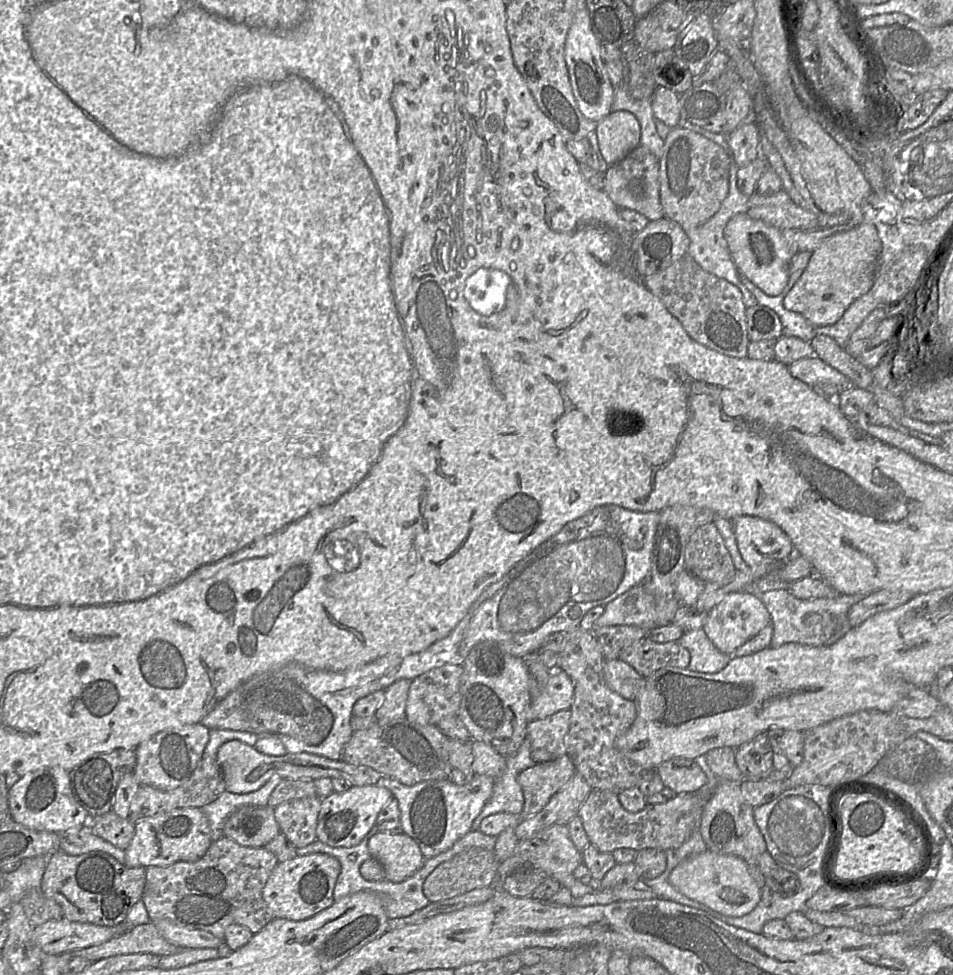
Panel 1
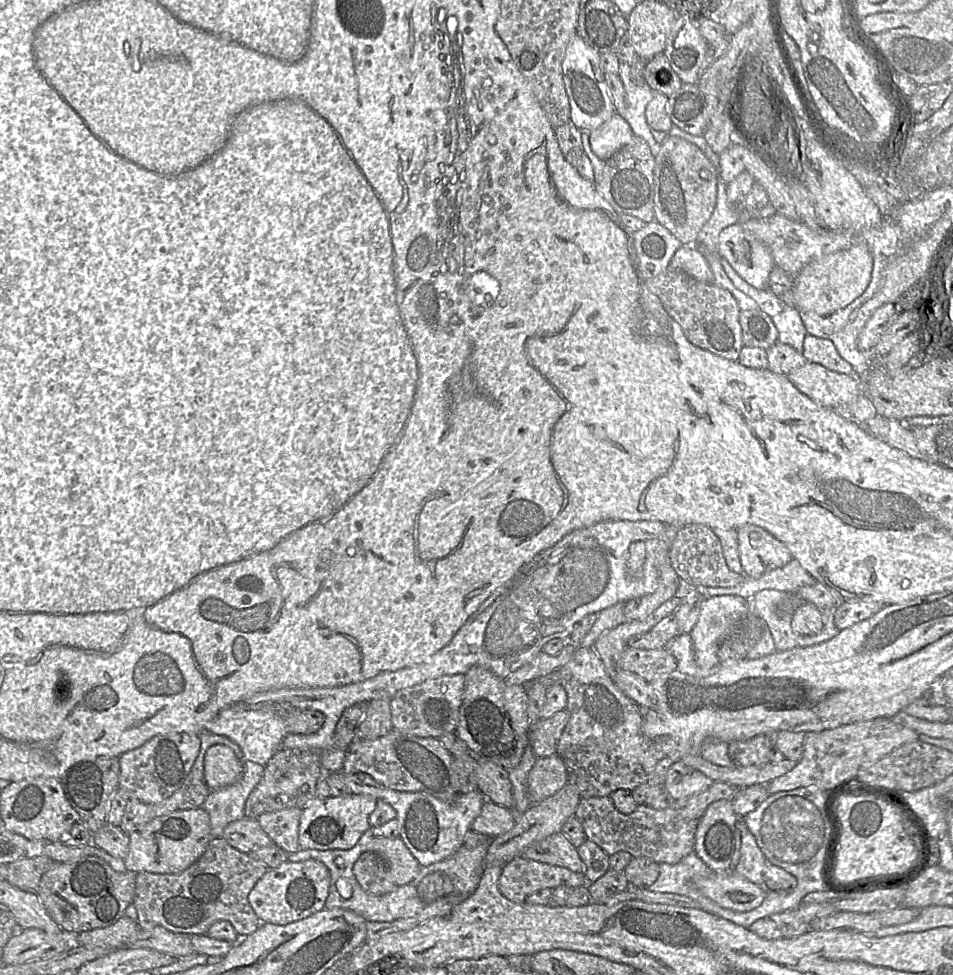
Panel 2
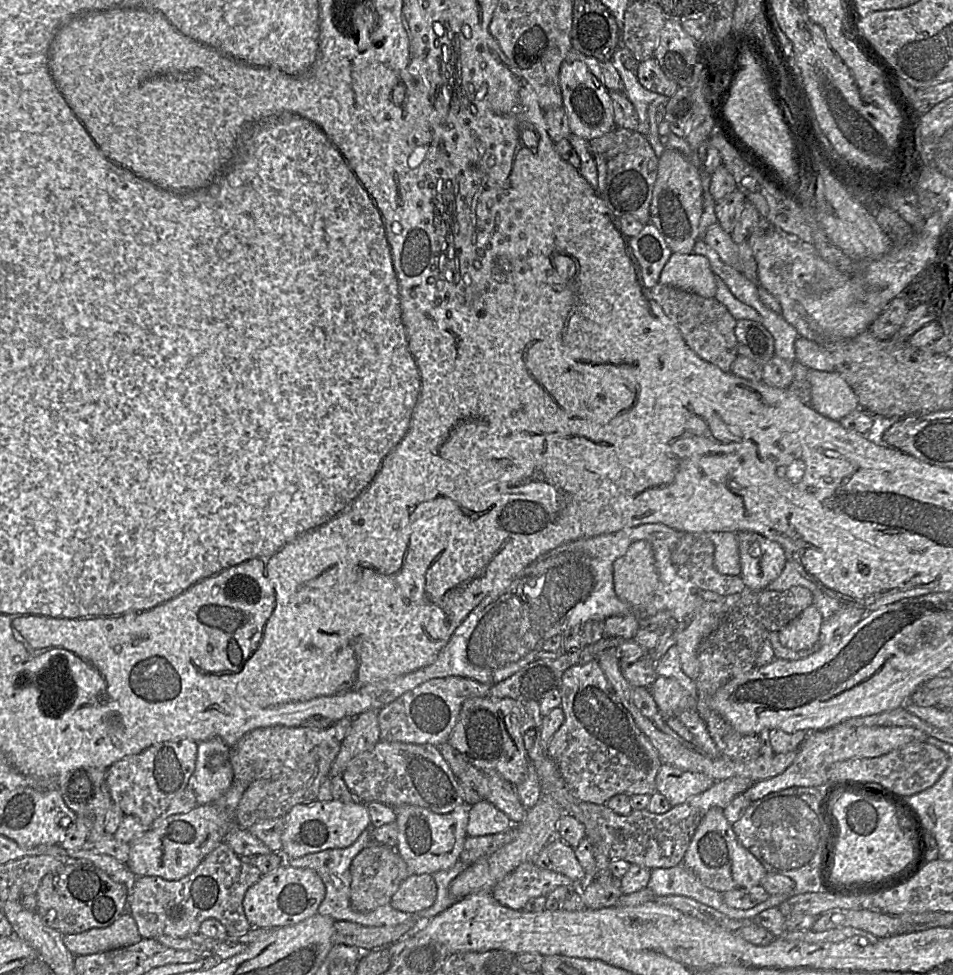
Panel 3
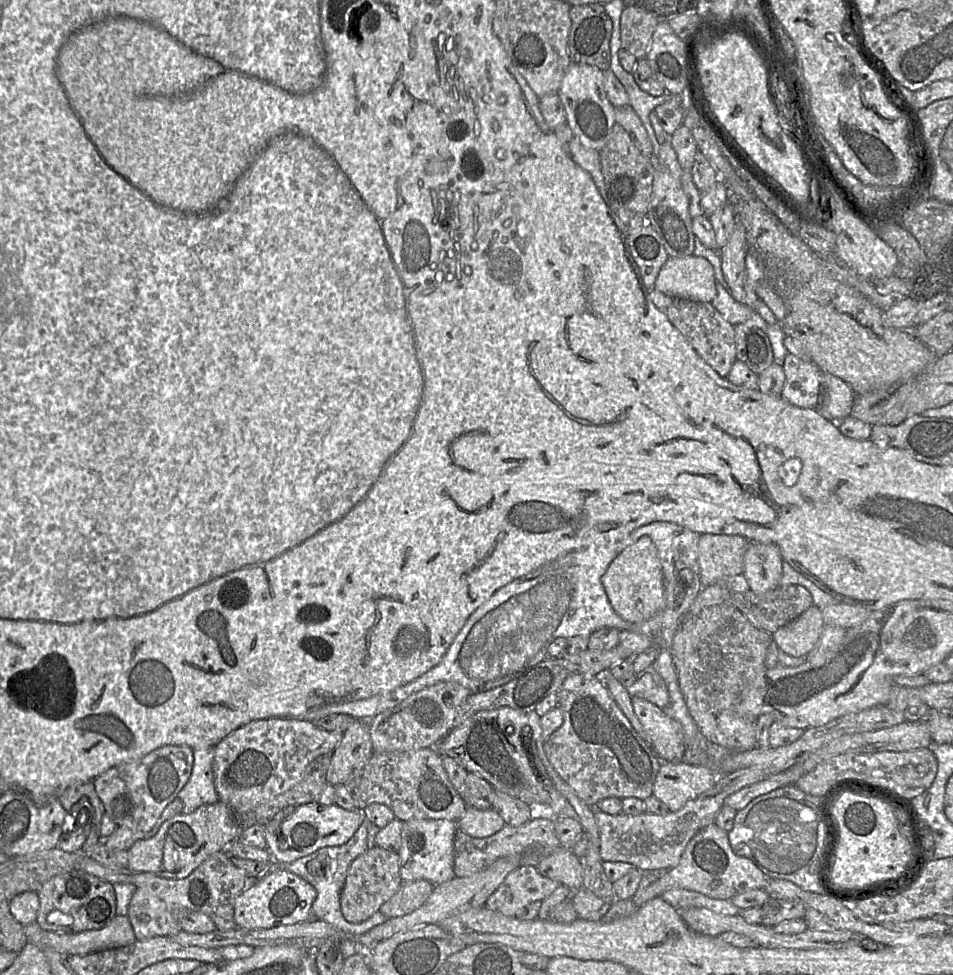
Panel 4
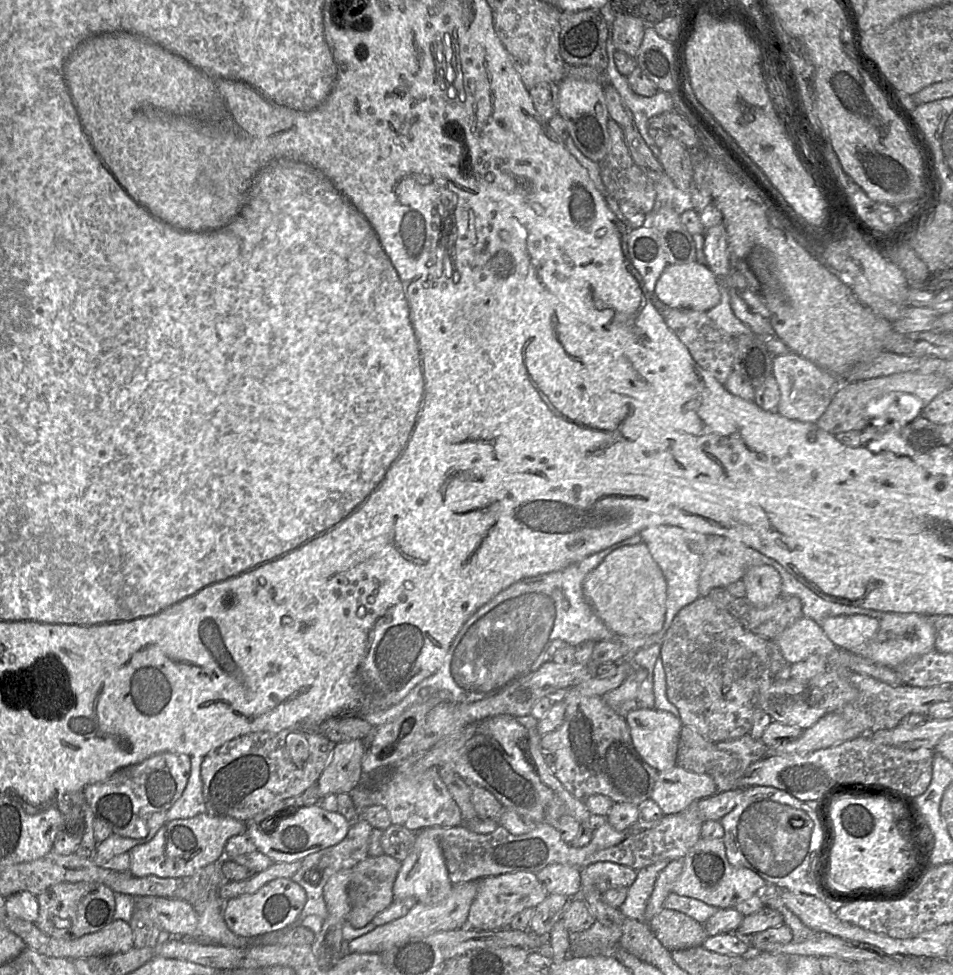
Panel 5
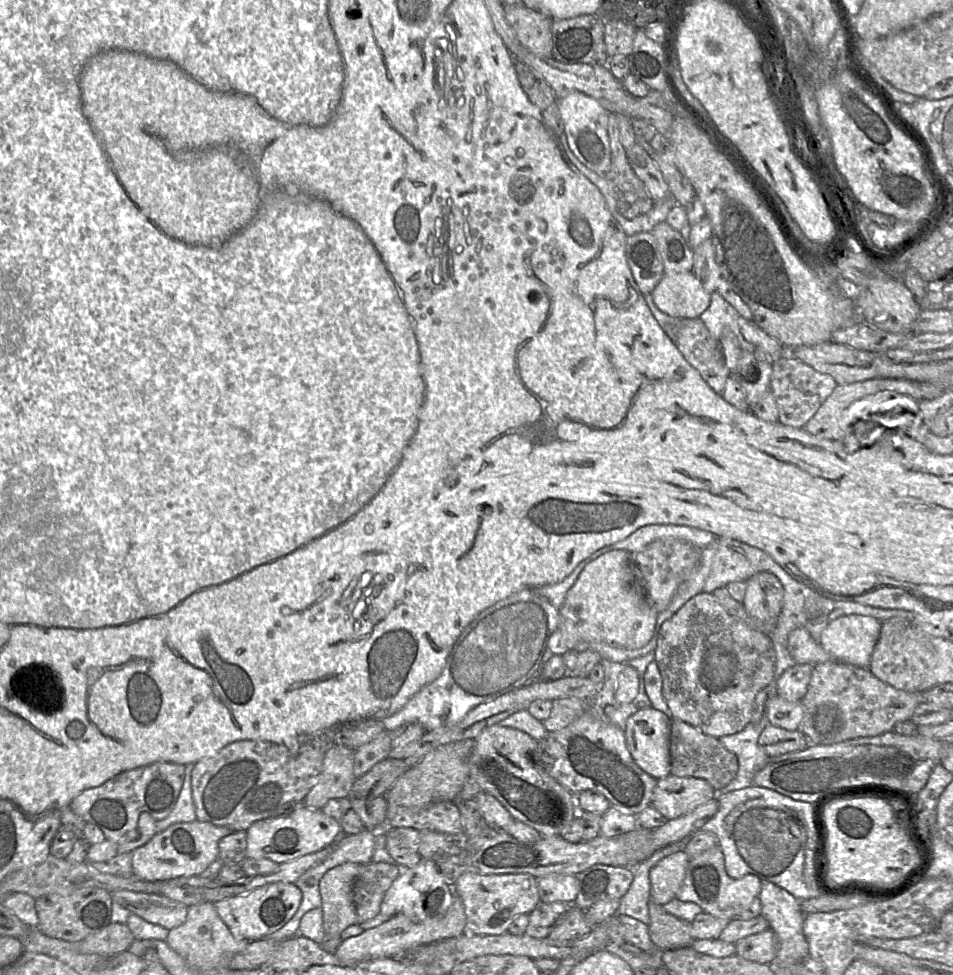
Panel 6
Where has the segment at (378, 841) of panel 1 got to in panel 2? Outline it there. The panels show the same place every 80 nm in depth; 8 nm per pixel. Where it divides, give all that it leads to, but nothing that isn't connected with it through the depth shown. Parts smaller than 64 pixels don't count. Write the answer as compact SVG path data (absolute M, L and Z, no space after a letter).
M373 837L367 850L380 855L387 862L391 880L397 886L410 883L420 871L419 862L400 837Z

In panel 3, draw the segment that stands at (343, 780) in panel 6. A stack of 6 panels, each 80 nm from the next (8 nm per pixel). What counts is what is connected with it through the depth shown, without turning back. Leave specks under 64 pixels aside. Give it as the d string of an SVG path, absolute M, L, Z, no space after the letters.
M368 710L354 717L331 765L329 777L342 775L354 757L370 750L379 740L378 710Z

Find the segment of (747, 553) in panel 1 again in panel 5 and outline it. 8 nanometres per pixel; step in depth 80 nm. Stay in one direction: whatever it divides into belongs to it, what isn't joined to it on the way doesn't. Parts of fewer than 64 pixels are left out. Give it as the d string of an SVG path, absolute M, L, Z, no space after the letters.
M752 566L742 579L746 587L745 598L755 607L767 607L781 595L781 576L773 566Z

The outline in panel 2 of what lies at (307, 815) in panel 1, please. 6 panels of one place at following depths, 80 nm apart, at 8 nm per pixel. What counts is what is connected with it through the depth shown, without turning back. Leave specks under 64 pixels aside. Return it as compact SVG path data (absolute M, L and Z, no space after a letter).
M286 808L264 813L257 820L272 843L289 854L300 850L298 830L301 813L302 808Z

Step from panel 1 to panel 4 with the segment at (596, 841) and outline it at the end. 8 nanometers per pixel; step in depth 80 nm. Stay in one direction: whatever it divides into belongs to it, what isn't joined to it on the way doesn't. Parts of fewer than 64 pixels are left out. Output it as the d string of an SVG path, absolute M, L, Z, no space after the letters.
M743 768L729 774L719 774L712 788L688 801L681 809L665 815L643 812L639 815L607 814L593 806L600 833L600 856L603 862L627 862L643 872L668 871L678 865L694 835L713 823L724 806L725 799L740 789L757 783L769 775L755 768Z

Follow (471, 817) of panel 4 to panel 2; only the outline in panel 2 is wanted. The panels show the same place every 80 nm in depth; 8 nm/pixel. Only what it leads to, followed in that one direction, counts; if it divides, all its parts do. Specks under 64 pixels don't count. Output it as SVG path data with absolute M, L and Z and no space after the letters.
M486 800L480 814L471 825L471 830L495 838L511 830L517 821L517 815L506 807Z

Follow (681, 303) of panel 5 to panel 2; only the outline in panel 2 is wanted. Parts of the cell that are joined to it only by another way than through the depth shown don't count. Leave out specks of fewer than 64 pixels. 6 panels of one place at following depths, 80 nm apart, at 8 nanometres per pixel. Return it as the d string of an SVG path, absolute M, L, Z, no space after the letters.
M696 244L682 245L674 254L668 269L682 270L696 280L713 283L713 274L705 257L696 249Z

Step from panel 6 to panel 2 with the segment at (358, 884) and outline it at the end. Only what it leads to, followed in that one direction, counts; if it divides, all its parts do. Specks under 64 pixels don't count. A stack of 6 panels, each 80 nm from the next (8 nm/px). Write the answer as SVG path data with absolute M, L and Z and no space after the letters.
M368 850L354 863L353 874L362 889L372 895L384 895L397 888L391 880L387 862Z

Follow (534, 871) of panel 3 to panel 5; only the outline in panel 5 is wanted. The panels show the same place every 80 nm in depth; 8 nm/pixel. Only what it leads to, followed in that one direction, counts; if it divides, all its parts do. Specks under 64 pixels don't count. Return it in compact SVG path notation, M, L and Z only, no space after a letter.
M520 871L485 877L478 881L477 895L470 906L466 927L487 931L507 929L516 914L527 908L535 908L548 895L533 872Z

